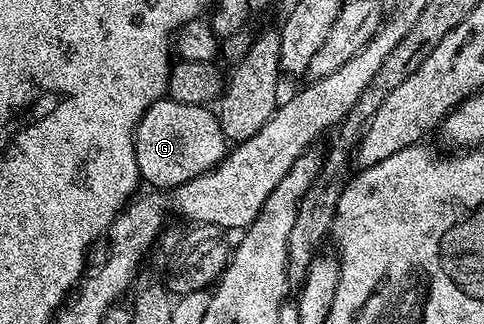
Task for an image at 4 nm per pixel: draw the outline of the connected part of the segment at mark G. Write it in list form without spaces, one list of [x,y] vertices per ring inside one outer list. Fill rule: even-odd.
[[[168,97],[157,99],[145,110],[133,138],[137,173],[144,182],[155,186],[152,188],[171,191],[225,159],[229,140],[222,131],[220,118],[209,110],[204,104],[187,105]]]

